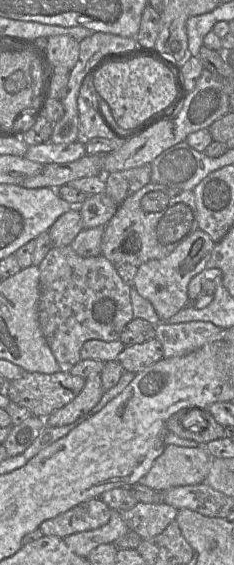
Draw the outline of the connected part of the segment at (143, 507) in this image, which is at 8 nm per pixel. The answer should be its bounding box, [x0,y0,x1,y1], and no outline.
[123,502,178,540]

